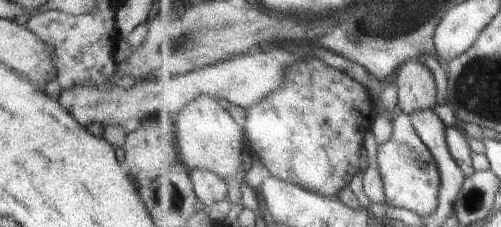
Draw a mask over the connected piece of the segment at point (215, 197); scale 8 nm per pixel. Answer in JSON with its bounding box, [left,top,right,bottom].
[192,170,229,208]

